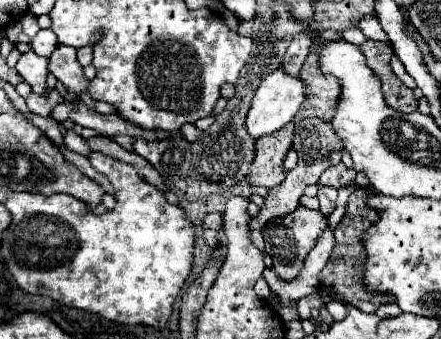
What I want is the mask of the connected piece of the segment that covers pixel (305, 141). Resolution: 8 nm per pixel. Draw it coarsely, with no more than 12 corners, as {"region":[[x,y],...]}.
{"region":[[317,117],[295,125],[297,165],[269,189],[249,231],[297,207],[341,161],[341,139]]}

